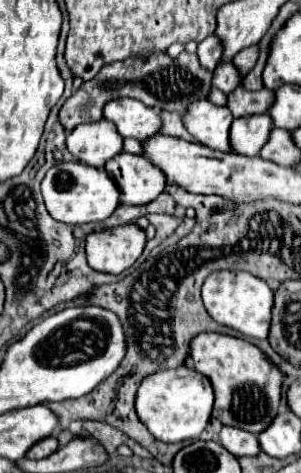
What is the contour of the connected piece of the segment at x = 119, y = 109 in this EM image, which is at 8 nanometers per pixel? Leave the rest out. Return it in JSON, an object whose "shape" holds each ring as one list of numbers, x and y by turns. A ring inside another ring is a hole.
{"shape":[[120,97,106,103,104,119,112,121,122,137,144,141,160,131,160,115,156,109,142,105,142,101]]}

